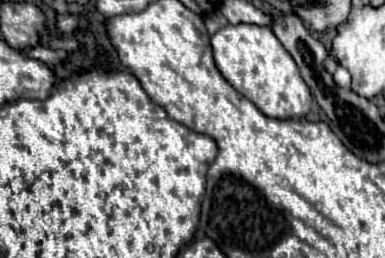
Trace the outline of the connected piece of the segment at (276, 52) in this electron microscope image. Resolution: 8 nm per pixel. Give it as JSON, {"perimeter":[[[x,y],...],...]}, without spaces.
{"perimeter":[[[227,24],[211,36],[211,48],[223,78],[249,98],[265,116],[301,118],[311,110],[309,86],[303,82],[297,64],[271,28],[257,24]]]}

